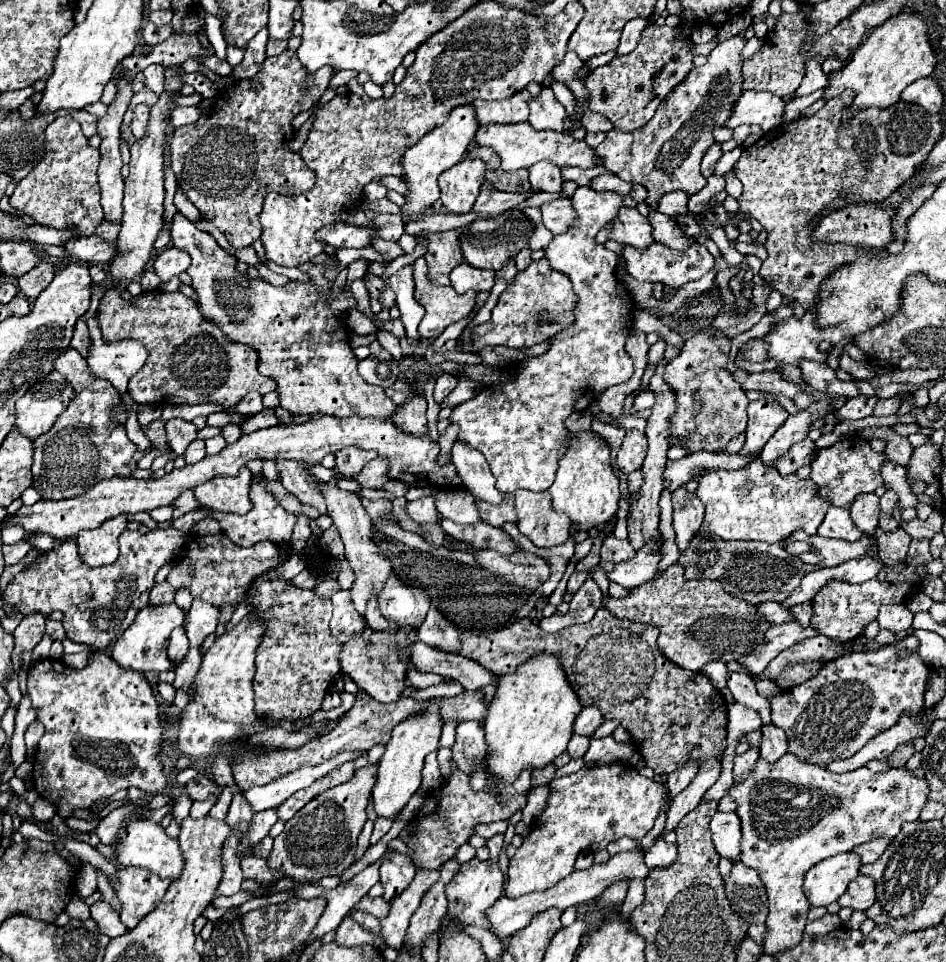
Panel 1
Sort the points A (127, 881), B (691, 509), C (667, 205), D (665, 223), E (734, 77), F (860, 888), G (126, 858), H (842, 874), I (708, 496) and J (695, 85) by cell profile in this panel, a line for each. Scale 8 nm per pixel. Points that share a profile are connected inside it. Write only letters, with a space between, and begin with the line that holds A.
A
B
C
D
E J
F
G
H
I

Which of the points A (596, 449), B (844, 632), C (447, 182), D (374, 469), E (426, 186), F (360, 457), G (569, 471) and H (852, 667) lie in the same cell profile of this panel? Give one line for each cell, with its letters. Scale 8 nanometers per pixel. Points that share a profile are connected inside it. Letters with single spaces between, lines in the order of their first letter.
A G
B
C
D
E
F
H

